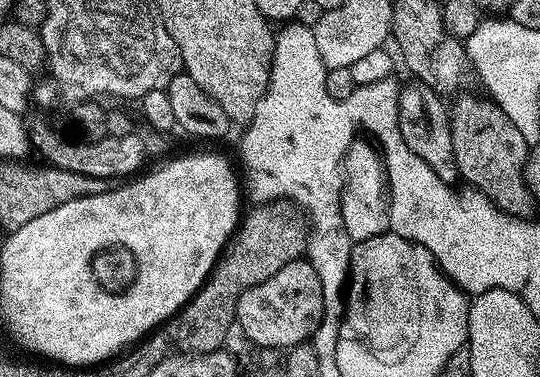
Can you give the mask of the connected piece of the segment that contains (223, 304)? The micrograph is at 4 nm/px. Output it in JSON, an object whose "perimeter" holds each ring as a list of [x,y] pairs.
{"perimeter":[[[273,199],[270,203],[260,203],[250,209],[252,211],[248,215],[246,212],[240,218],[235,234],[227,240],[227,245],[223,248],[218,263],[215,264],[215,268],[207,276],[203,286],[183,306],[183,310],[178,312],[179,335],[183,338],[184,345],[182,346],[184,348],[204,349],[206,351],[222,348],[226,344],[227,334],[230,333],[231,327],[233,331],[236,326],[235,310],[241,293],[245,293],[245,289],[273,277],[273,273],[285,269],[285,265],[289,265],[294,259],[304,258],[309,238],[309,220],[300,208],[296,207],[290,199]]]}

